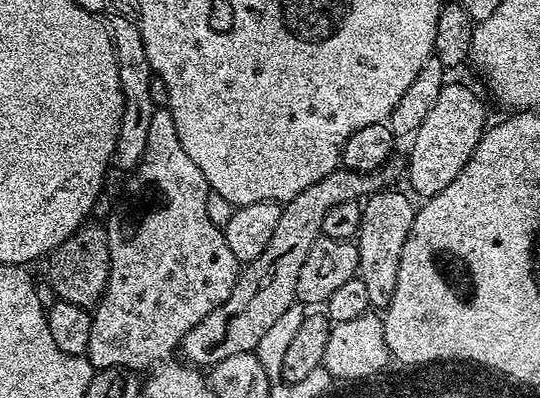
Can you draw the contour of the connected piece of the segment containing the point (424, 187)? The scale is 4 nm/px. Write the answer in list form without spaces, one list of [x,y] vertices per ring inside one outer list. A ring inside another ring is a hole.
[[[445,82],[442,93],[438,93],[436,104],[418,125],[415,135],[411,136],[412,148],[408,151],[406,179],[420,197],[437,195],[462,173],[466,161],[474,153],[478,141],[484,135],[484,103],[468,87],[460,83]]]

